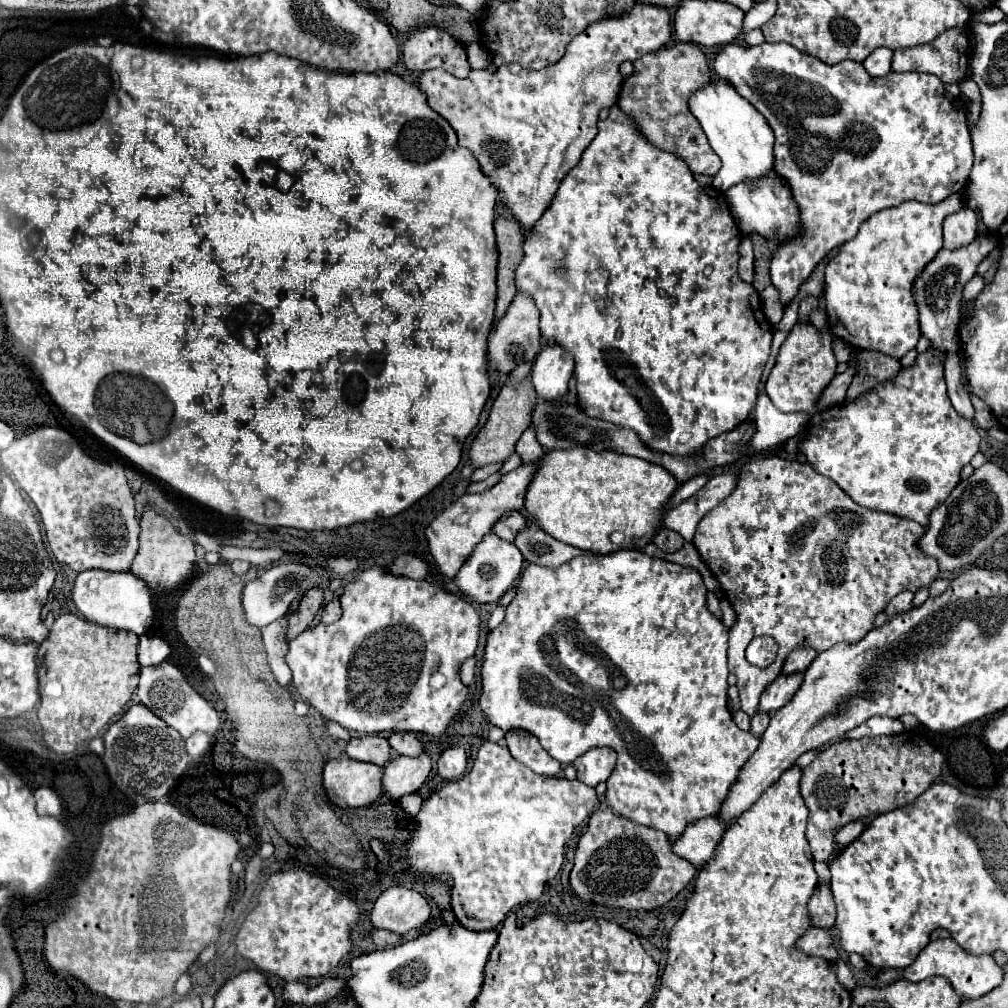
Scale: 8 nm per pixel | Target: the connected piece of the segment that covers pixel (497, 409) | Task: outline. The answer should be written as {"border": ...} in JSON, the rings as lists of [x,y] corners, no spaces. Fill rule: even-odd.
{"border":[[[528,380],[522,382],[506,382],[500,394],[496,396],[490,416],[486,424],[480,428],[476,440],[470,446],[470,462],[474,468],[484,468],[488,464],[500,464],[506,462],[514,454],[514,446],[522,432],[530,426],[530,412],[532,406],[536,404],[536,392],[534,386]]]}

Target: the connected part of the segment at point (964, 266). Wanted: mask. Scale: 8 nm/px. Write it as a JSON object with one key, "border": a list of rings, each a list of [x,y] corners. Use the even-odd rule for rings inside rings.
{"border":[[[992,234],[976,238],[970,246],[958,248],[958,250],[940,250],[932,262],[926,264],[926,268],[916,276],[912,284],[912,294],[920,312],[920,330],[922,336],[934,346],[934,350],[948,354],[960,350],[960,336],[958,336],[958,324],[960,324],[960,308],[962,308],[962,290],[966,282],[976,274],[978,264],[988,256],[992,248],[996,248],[998,238]]]}

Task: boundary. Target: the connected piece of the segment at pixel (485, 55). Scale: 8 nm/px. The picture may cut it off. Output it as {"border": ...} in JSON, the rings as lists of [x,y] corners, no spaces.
{"border":[[[472,42],[470,46],[466,46],[466,52],[468,52],[468,62],[472,68],[486,68],[490,62],[492,62],[492,54],[478,42]]]}

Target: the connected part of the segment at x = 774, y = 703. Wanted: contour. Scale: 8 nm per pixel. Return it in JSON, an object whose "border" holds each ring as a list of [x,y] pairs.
{"border":[[[792,674],[792,676],[778,676],[772,684],[766,686],[766,690],[760,696],[760,704],[758,704],[758,712],[766,712],[766,714],[774,714],[776,710],[780,710],[786,702],[790,702],[790,698],[794,696],[794,692],[798,690],[798,686],[802,684],[804,674]]]}

